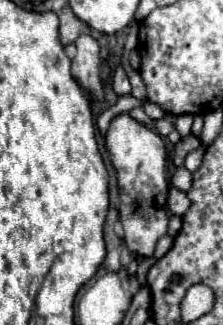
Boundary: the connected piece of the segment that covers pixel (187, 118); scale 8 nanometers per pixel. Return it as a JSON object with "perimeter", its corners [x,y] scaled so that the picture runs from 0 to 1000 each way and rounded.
{"perimeter":[[[807,354],[789,366],[789,397],[816,422],[834,422],[852,403],[861,403],[861,378],[870,378],[870,360],[861,354]]]}

